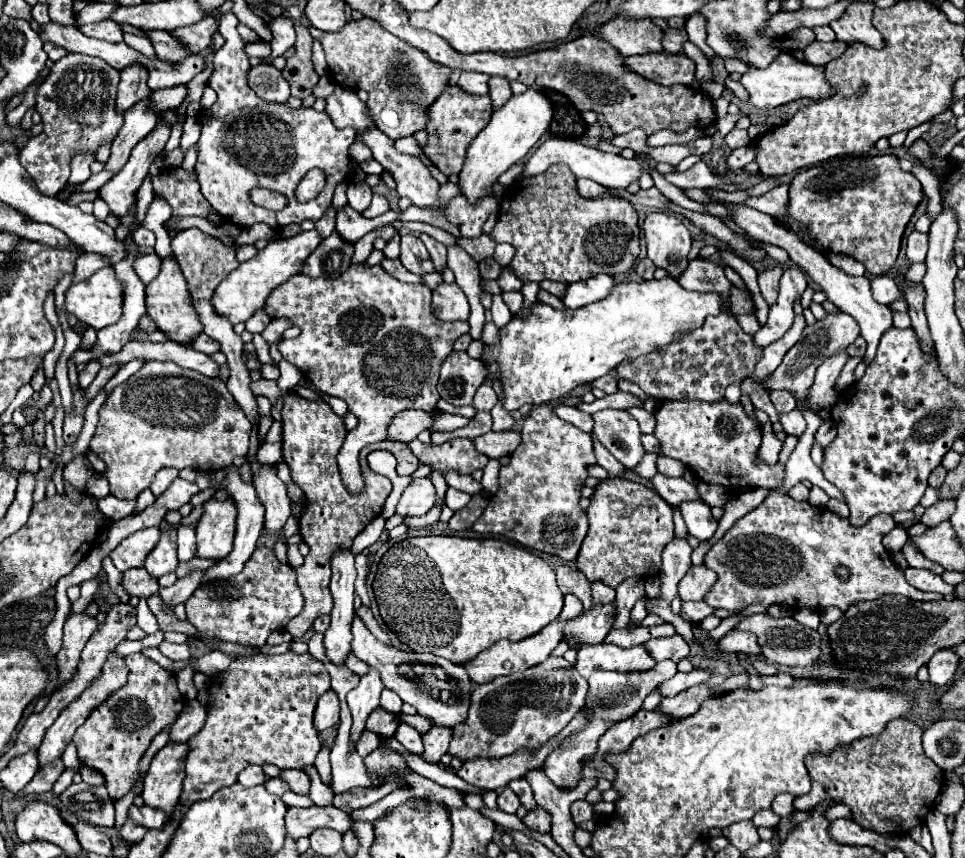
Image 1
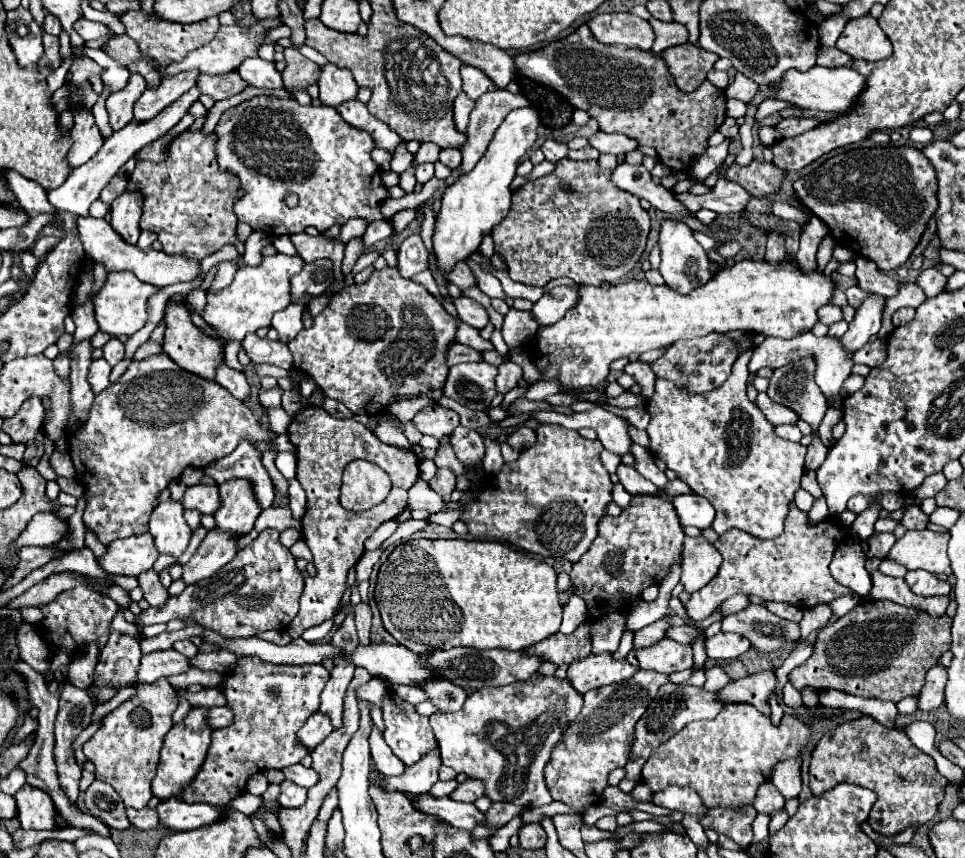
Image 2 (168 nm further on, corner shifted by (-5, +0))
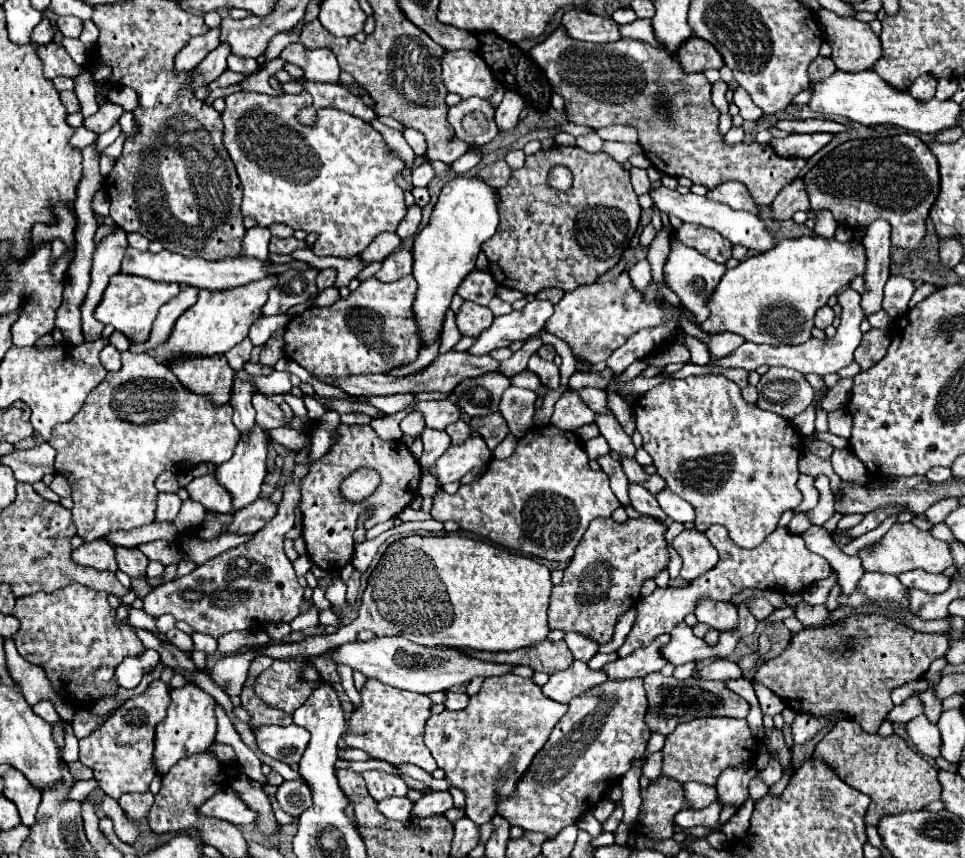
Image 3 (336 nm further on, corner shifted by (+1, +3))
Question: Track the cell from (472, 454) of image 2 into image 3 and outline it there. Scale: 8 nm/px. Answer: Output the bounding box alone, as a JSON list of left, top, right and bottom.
[445,421,471,445]

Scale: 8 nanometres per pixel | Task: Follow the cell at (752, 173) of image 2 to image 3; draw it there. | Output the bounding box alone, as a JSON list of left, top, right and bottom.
[531,29,807,205]

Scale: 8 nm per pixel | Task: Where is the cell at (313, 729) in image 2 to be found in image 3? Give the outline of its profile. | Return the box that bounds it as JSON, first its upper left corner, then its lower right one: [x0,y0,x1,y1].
[255,725,309,763]

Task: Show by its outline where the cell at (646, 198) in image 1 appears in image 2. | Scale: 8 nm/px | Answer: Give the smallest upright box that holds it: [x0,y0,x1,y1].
[673,154,749,214]

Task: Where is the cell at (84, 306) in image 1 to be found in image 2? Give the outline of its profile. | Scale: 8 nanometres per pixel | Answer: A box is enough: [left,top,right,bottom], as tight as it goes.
[93,272,157,336]

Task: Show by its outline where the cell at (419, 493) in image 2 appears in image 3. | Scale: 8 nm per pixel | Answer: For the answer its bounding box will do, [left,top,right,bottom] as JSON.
[431,425,621,563]

